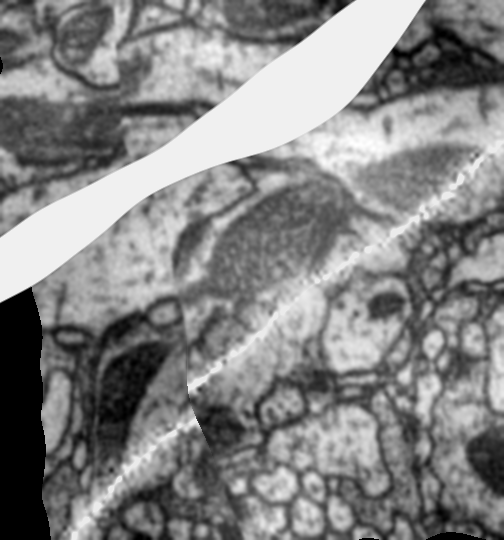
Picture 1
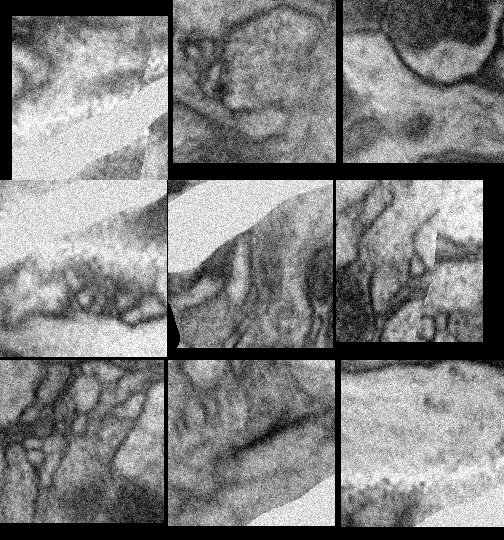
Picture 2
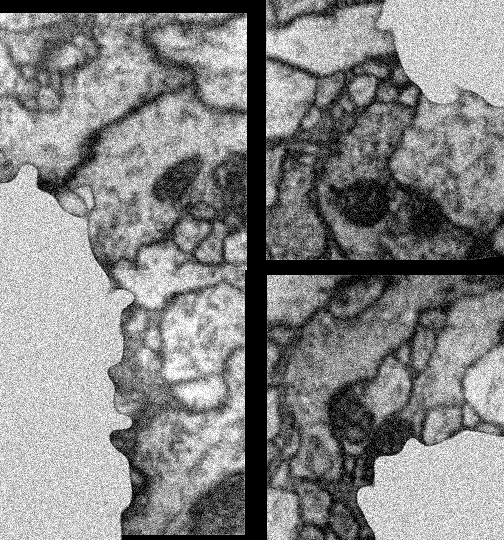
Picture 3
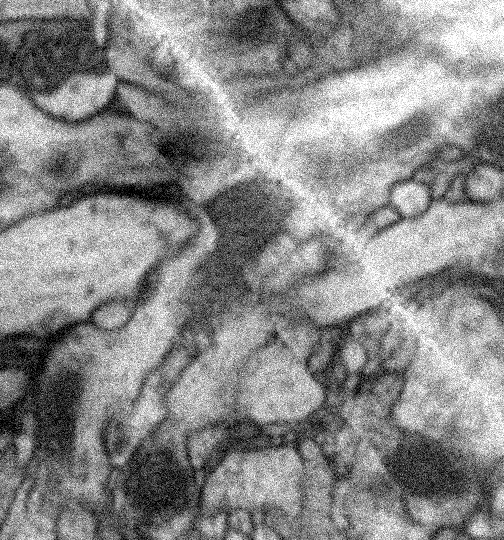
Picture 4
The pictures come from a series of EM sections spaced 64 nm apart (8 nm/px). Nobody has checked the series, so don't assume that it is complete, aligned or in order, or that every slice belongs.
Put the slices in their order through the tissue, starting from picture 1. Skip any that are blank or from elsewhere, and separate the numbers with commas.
1, 4, 2, 3

